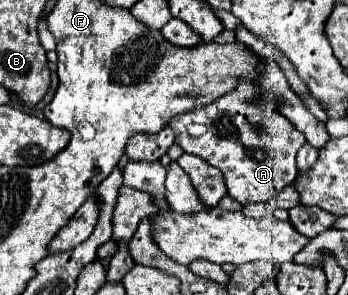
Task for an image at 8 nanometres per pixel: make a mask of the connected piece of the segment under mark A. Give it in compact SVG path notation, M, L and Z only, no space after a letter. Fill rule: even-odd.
M240 82L236 92L228 92L226 96L208 104L206 108L194 108L194 110L182 112L182 114L178 114L170 120L170 126L176 134L176 144L182 146L184 152L196 154L196 156L204 158L208 164L220 168L222 174L224 174L228 196L234 198L236 202L240 202L242 206L246 206L250 202L272 202L272 200L276 200L278 192L294 182L294 176L298 172L296 152L302 148L302 144L306 144L302 132L298 132L282 114L262 112L258 108L258 104L254 104L254 96L258 96L258 92L262 92L258 86ZM250 114L260 114L260 116L266 118L266 122L262 126L252 126L250 120L248 120Z

